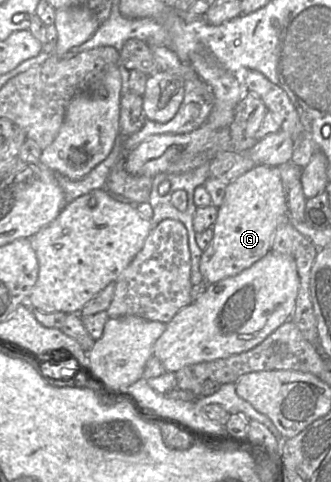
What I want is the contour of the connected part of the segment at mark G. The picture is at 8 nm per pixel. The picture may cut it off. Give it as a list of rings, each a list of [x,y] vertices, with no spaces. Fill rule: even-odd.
[[[255,165],[231,181],[218,208],[213,239],[201,255],[199,268],[203,280],[214,284],[251,267],[272,250],[277,227],[288,221],[288,193],[283,187],[277,166]]]

